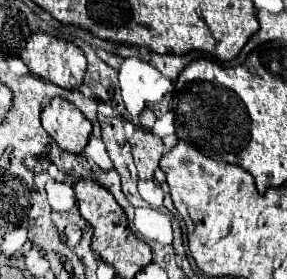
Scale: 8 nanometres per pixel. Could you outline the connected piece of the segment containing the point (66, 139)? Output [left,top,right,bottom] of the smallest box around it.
[42,97,92,153]

